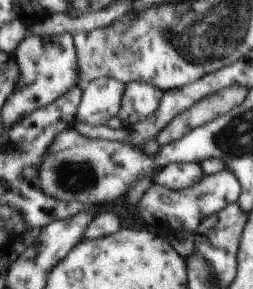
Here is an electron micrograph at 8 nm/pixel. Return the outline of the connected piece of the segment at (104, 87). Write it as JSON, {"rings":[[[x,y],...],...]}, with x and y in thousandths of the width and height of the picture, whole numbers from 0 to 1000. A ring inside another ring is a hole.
{"rings":[[[439,266],[364,277],[332,304],[296,405],[308,426],[419,433],[478,384],[494,291]]]}

